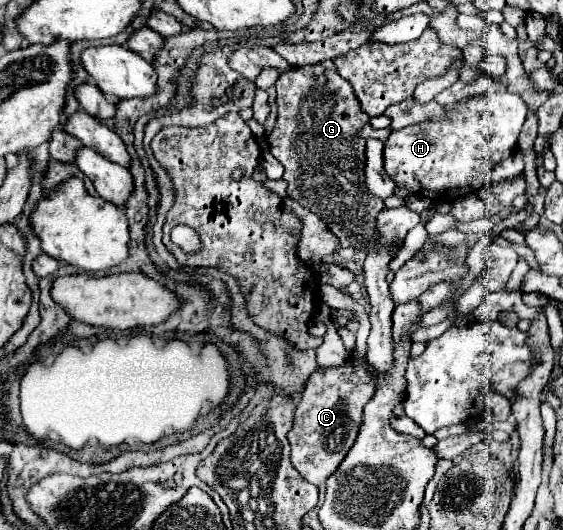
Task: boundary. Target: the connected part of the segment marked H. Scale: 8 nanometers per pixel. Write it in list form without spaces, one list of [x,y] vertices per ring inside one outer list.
[[[484,93],[474,95],[464,101],[458,101],[452,107],[446,107],[446,117],[438,121],[424,121],[408,125],[404,129],[392,131],[384,143],[384,171],[396,183],[396,187],[406,189],[414,195],[424,195],[432,201],[452,203],[460,197],[466,197],[478,191],[484,185],[488,169],[492,169],[502,159],[510,157],[516,149],[520,127],[526,119],[526,101],[516,93]]]

